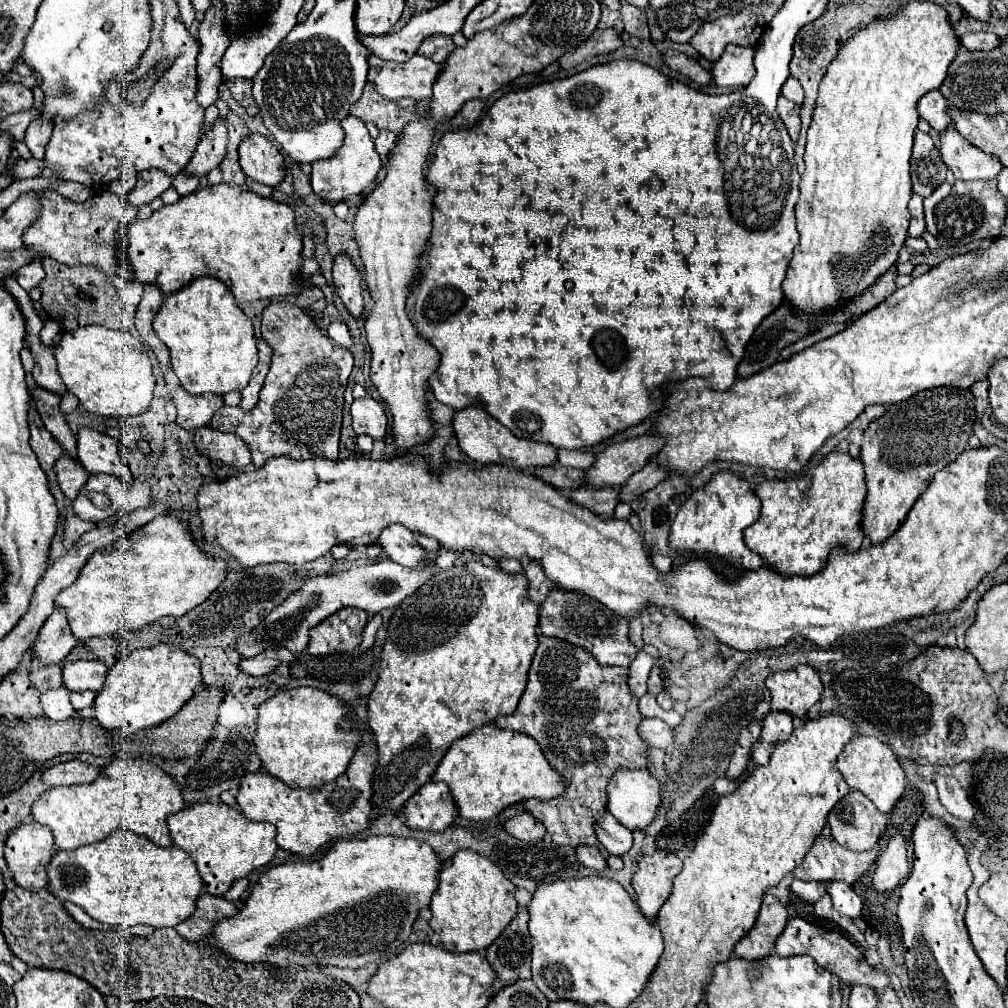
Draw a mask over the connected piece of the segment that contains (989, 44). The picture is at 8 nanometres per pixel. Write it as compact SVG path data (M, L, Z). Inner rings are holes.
M979 31L979 33L963 33L959 35L961 47L969 51L989 51L999 45L999 37L991 31Z

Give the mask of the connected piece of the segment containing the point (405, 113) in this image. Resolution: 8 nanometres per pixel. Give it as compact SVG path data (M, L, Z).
M367 81L361 99L351 107L351 115L359 117L363 123L373 123L381 131L387 129L387 131L393 131L397 135L403 133L403 127L407 123L411 123L411 119L419 119L421 117L419 111L417 111L417 103L415 101L389 101L381 93L377 93L377 89L373 87L371 81Z

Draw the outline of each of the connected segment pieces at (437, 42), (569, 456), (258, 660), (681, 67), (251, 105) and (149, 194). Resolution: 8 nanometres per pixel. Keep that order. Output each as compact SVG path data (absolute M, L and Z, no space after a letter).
M433 35L433 37L425 39L425 43L421 43L417 53L433 59L435 63L445 63L445 59L449 57L449 53L453 49L455 49L455 43L449 35Z
M561 449L559 451L559 463L569 465L569 467L577 467L581 471L587 471L587 469L593 467L595 455L589 453L589 451L567 451L567 449Z
M277 649L269 655L269 651L263 651L261 655L255 655L253 659L241 659L239 661L239 669L245 673L245 675L253 675L253 677L261 677L261 675L267 675L271 671L275 671L275 667L281 663L281 661L293 661L293 653L289 649Z
M675 51L675 53L667 59L667 65L669 65L673 71L683 73L685 77L689 77L689 79L691 79L693 83L697 83L697 85L709 85L709 81L711 81L709 71L705 71L695 59L687 57L685 53Z
M236 78L226 80L225 85L227 85L227 89L231 91L233 99L235 99L241 107L245 107L245 111L247 111L249 115L257 115L257 113L259 113L259 107L257 107L257 103L255 103L252 95L251 80Z
M141 171L137 187L133 189L133 193L127 195L127 201L133 207L147 205L155 197L159 197L163 191L167 191L171 185L173 185L173 177L165 175L163 171Z

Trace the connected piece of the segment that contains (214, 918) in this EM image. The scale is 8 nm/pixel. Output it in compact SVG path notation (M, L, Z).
M201 893L195 913L189 919L185 919L183 923L179 923L175 927L175 931L181 937L185 937L187 941L203 941L211 935L213 927L221 919L229 919L229 917L233 917L233 913L237 913L235 903L225 901L223 897Z

